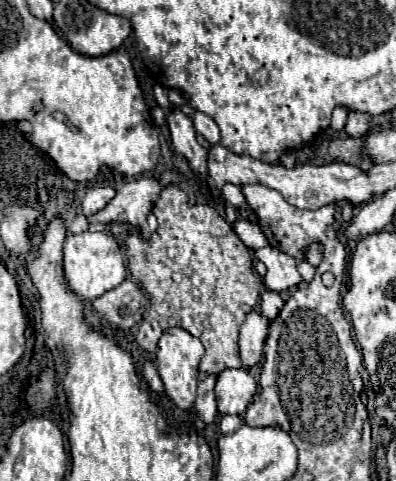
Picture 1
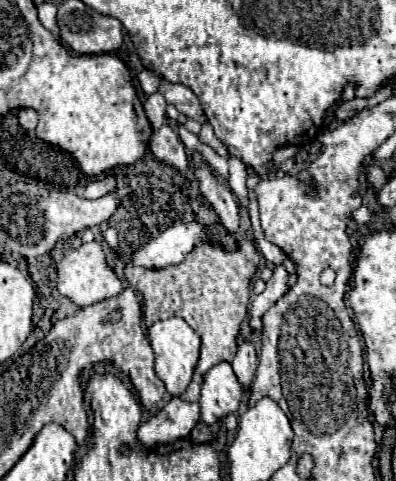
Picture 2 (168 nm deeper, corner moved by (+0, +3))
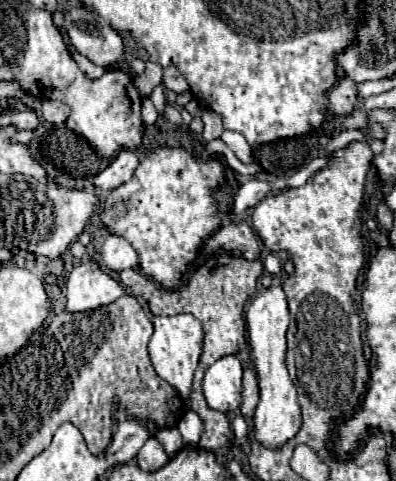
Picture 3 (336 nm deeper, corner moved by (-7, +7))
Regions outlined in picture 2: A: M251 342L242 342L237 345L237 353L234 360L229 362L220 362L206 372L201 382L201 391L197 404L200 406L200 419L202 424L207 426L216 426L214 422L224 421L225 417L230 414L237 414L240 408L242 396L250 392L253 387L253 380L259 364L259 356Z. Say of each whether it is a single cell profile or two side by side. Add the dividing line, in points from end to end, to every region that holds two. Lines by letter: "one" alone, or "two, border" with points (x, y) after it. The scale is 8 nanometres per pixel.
A: two, border (231, 363), (236, 379), (245, 392)

